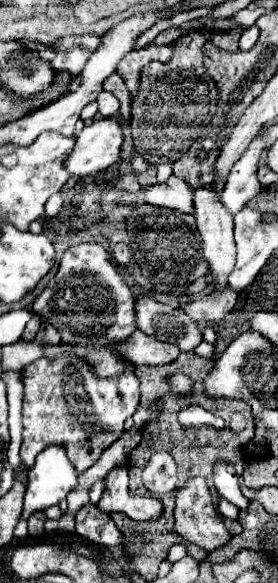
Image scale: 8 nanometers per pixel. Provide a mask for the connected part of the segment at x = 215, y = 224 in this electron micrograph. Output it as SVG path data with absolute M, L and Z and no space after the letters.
M199 187L195 191L195 217L197 217L197 229L203 237L203 255L209 261L211 267L211 279L215 281L213 289L221 289L227 285L227 275L231 273L231 267L235 265L235 241L233 241L233 215L225 209L221 197L211 187Z

